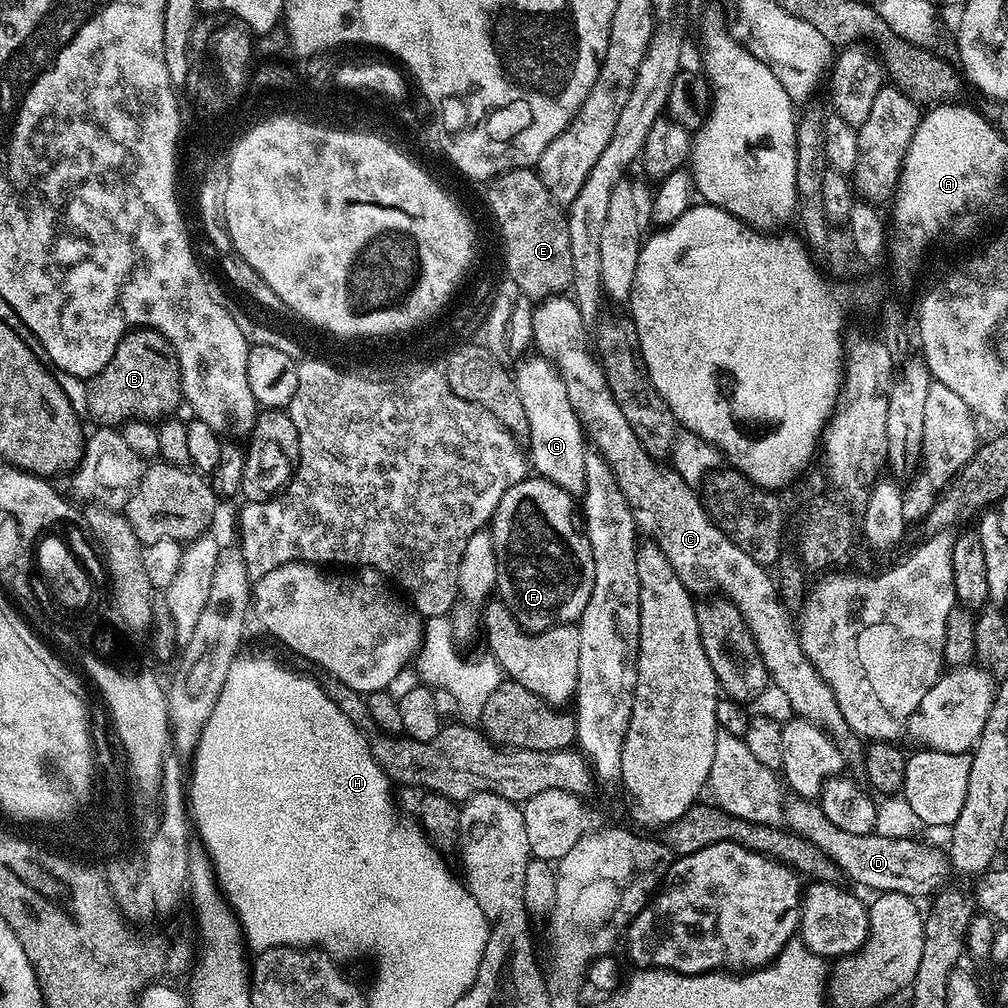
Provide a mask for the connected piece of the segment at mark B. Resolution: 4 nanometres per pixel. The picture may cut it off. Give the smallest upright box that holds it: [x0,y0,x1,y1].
[88,328,182,426]

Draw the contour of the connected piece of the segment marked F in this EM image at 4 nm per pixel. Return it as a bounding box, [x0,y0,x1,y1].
[495,498,592,634]

